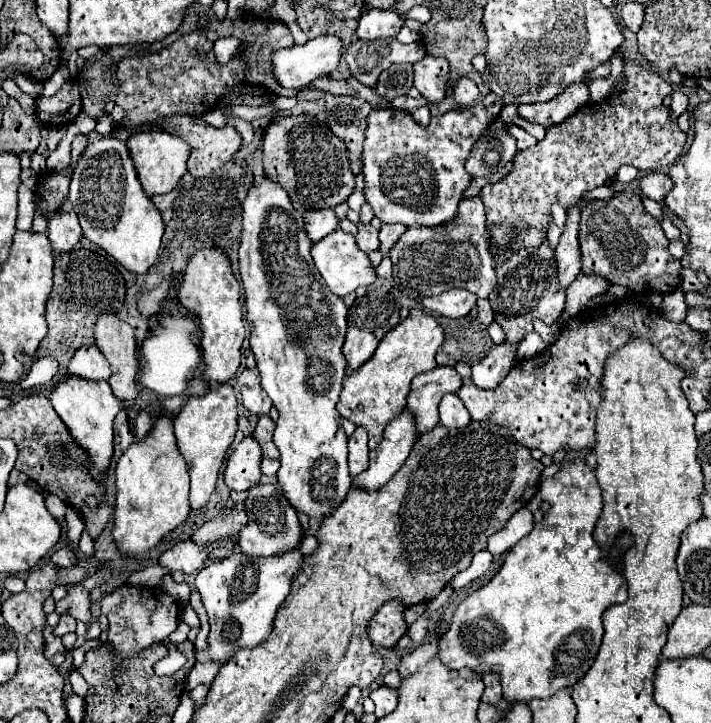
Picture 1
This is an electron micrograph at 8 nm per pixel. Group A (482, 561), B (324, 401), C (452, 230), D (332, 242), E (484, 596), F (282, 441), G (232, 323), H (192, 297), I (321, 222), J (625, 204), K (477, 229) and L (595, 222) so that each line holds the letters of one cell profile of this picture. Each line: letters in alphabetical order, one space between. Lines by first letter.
A
B F
C K
D
E
G H
I
J L

